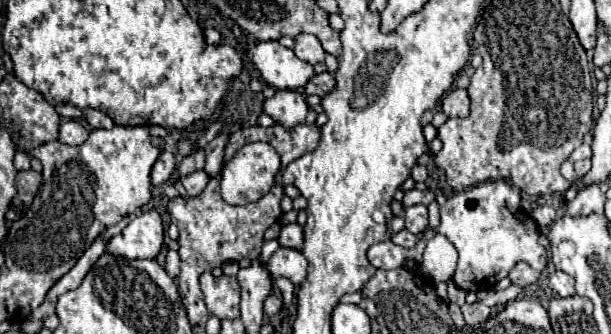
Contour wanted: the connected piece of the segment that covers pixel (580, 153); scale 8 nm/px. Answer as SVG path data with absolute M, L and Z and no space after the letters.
M582 143L580 146L576 147L574 151L570 154L569 160L574 163L579 160L587 159L592 157L592 148L589 144Z

